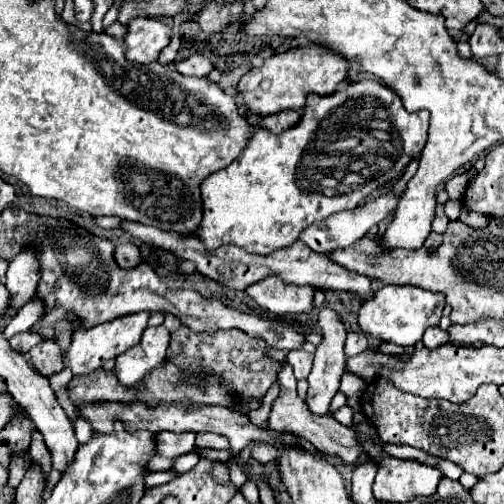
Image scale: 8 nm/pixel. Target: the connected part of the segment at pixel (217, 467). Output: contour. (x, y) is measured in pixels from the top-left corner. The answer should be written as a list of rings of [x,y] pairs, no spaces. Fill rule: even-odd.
[[[214,461],[212,463],[212,475],[219,484],[226,484],[230,481],[229,468],[227,463]]]

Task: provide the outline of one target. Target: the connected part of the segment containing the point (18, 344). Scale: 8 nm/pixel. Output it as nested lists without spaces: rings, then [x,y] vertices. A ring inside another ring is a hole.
[[[29,331],[19,333],[9,340],[11,347],[21,355],[27,355],[30,349],[41,341],[42,337],[37,337],[37,333],[29,333]]]

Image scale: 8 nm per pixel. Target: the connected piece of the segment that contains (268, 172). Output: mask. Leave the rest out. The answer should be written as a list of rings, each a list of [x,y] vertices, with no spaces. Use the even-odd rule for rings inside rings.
[[[377,81],[345,83],[341,91],[327,97],[313,93],[307,97],[301,121],[295,127],[281,135],[257,129],[229,167],[215,171],[201,183],[203,221],[197,231],[189,235],[199,237],[209,251],[223,245],[235,245],[247,253],[261,255],[285,249],[293,245],[311,223],[323,221],[339,211],[355,209],[369,193],[397,179],[407,163],[421,153],[427,141],[427,129],[429,111],[407,113],[397,93]]]

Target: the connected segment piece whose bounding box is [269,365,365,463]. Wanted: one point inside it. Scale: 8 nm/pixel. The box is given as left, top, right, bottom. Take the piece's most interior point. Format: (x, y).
(289, 413)

